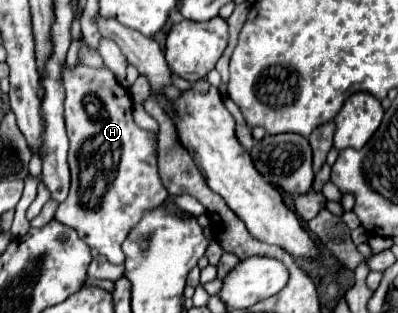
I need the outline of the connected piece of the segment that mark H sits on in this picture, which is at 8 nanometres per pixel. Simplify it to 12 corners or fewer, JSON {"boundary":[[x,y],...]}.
{"boundary":[[64,66],[72,186],[54,218],[112,264],[168,196],[106,68]]}

